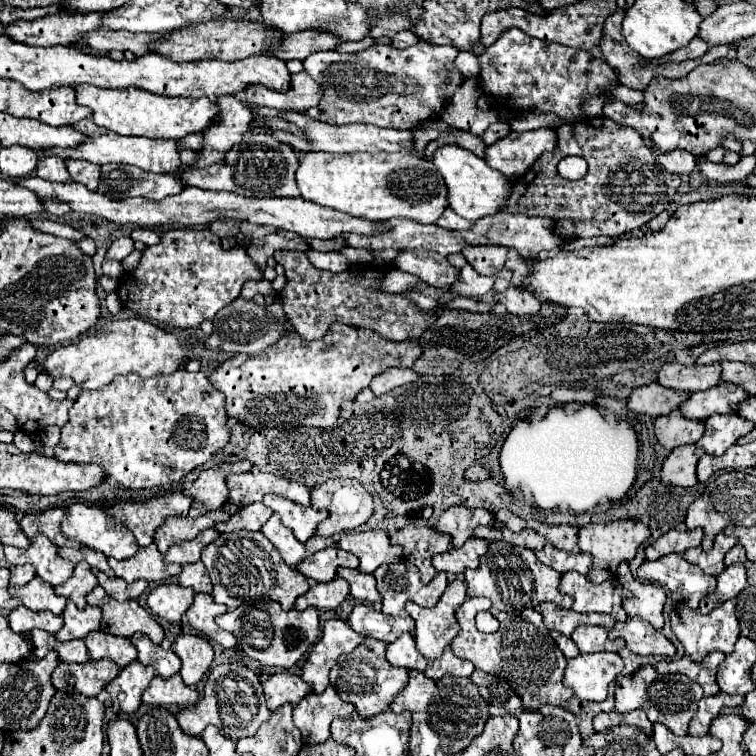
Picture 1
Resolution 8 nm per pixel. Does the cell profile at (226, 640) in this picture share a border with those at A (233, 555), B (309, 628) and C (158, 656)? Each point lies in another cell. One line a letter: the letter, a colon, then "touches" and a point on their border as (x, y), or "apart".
A: touches (219, 603)
B: touches (224, 629)
C: apart

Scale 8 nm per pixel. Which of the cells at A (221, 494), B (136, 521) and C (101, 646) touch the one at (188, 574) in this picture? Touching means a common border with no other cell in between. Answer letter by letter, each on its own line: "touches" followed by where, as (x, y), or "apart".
A: apart
B: apart
C: apart

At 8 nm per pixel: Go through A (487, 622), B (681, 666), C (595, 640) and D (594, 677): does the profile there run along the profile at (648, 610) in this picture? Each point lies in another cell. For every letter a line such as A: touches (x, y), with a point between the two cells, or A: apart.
A: apart
B: apart
C: apart
D: apart

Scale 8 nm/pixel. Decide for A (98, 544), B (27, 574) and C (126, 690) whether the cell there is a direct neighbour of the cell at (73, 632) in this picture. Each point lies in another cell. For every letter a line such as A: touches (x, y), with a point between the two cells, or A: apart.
A: apart
B: apart
C: apart

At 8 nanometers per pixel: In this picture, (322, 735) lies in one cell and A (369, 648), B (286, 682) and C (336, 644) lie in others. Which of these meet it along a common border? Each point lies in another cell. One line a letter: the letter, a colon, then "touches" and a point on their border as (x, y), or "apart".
A: touches (341, 698)
B: touches (303, 698)
C: touches (322, 691)

